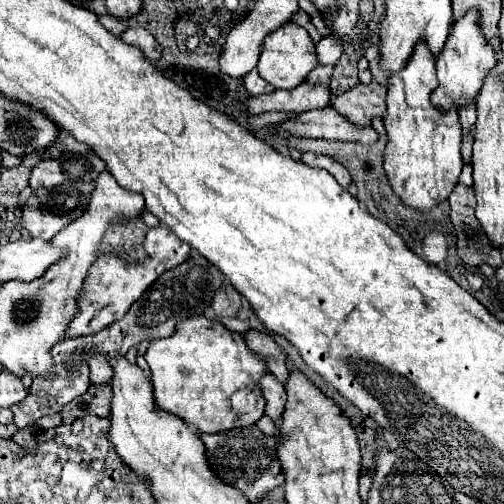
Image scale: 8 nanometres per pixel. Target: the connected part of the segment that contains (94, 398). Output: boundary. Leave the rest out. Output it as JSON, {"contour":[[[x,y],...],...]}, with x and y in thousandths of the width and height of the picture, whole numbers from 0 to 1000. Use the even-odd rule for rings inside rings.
{"contour":[[[220,762],[177,766],[177,774],[157,786],[157,794],[141,794],[121,813],[125,837],[145,841],[145,833],[165,829],[173,821],[188,825],[216,825],[220,821]]]}

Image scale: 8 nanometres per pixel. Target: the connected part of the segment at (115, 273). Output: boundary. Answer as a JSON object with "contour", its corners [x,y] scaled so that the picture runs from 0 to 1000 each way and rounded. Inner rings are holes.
{"contour":[[[323,444],[292,460],[288,484],[292,484],[292,512],[284,520],[240,516],[236,508],[224,508],[224,504],[200,504],[188,516],[188,524],[181,528],[181,540],[173,544],[173,563],[165,563],[165,587],[157,587],[157,619],[141,631],[129,671],[188,663],[204,655],[208,647],[216,647],[220,639],[236,635],[315,544],[355,528],[375,508],[375,496],[379,496],[375,484],[355,476]]]}

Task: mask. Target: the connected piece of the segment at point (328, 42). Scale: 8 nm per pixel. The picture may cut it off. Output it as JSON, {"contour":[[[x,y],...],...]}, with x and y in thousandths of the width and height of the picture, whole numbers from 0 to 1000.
{"contour":[[[649,71],[649,75],[637,75],[637,83],[629,87],[633,127],[665,127],[677,107],[681,107],[681,87],[673,75]]]}

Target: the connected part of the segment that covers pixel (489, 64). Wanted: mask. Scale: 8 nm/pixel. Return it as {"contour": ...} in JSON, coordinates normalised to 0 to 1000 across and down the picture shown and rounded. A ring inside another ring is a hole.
{"contour":[[[935,20],[927,24],[915,40],[907,40],[895,56],[895,67],[883,83],[879,103],[867,111],[863,135],[867,135],[867,155],[871,155],[871,175],[855,187],[855,206],[871,222],[887,218],[915,218],[927,214],[950,187],[958,159],[970,151],[974,135],[986,127],[986,107],[982,99],[962,83],[950,52],[950,24]]]}

